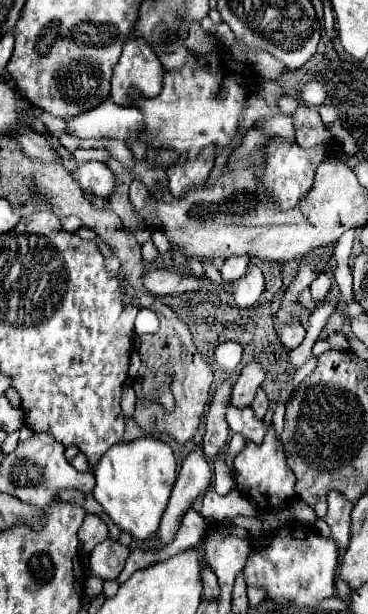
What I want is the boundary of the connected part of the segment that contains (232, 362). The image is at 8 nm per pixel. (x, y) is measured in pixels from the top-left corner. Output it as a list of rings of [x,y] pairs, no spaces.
[[[225,341],[217,345],[217,349],[213,351],[213,361],[225,371],[235,371],[235,367],[241,363],[241,355],[243,355],[243,347],[239,343]]]

